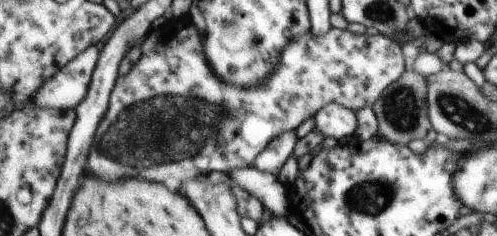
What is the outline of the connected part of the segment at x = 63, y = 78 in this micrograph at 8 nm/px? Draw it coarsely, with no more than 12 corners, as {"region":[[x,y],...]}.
{"region":[[90,46],[35,95],[39,108],[77,109],[101,46]]}

